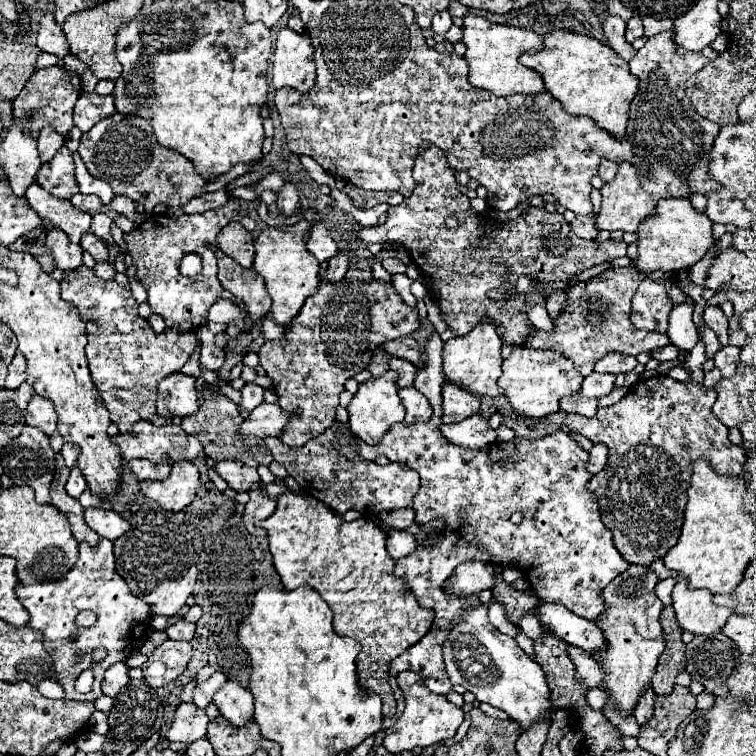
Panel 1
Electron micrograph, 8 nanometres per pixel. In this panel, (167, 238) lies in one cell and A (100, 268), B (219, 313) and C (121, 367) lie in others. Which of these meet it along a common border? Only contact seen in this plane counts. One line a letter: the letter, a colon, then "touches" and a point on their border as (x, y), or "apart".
A: apart
B: touches (210, 307)
C: touches (179, 328)

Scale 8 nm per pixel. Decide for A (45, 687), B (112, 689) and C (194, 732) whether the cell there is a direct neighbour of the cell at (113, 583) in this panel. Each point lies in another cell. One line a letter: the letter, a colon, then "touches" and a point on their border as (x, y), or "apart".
A: touches (59, 684)
B: touches (103, 675)
C: apart

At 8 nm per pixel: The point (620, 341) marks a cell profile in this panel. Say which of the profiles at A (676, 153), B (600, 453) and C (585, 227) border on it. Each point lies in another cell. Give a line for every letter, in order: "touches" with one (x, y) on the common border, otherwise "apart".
A: apart
B: apart
C: apart

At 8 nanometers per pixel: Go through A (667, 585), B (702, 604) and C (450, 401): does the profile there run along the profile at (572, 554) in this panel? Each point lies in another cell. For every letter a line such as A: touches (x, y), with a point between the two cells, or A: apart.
A: apart
B: apart
C: touches (441, 403)

